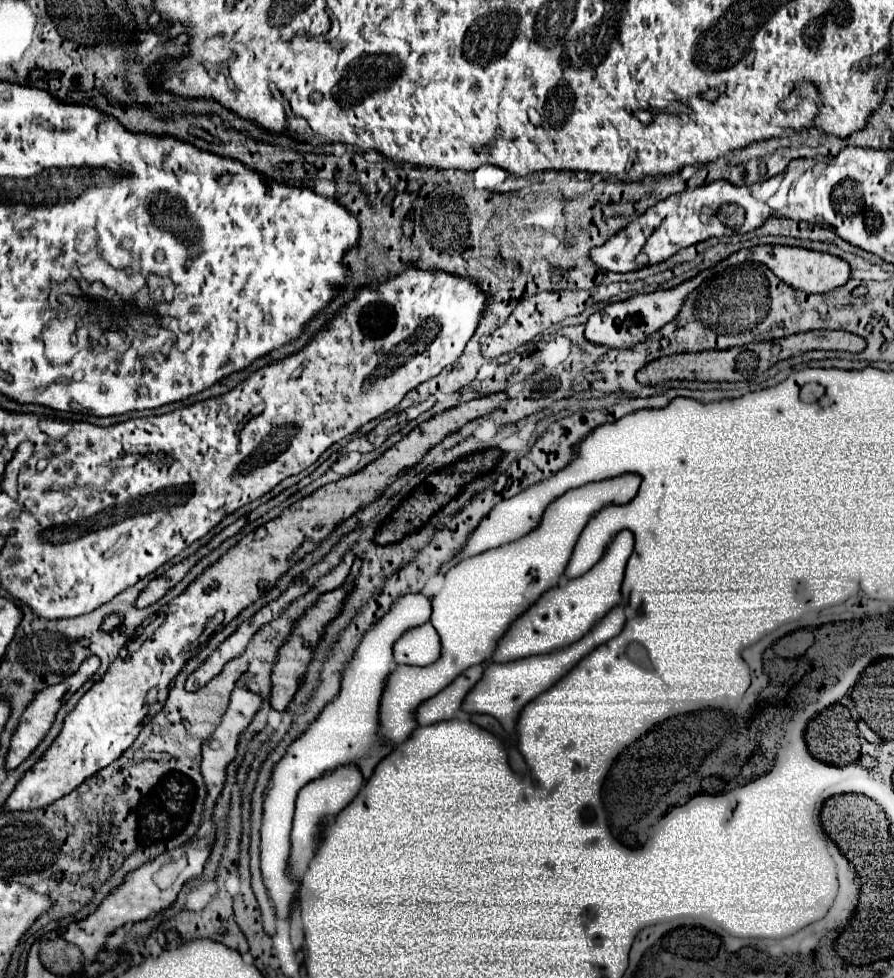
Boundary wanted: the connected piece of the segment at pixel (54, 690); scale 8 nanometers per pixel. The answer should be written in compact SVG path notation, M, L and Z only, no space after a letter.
M87 657L81 663L81 669L77 669L77 673L73 673L73 677L67 677L65 681L61 681L61 685L51 685L49 689L41 689L41 693L37 693L37 697L33 697L33 701L29 703L29 709L25 709L25 713L21 715L21 721L19 721L19 725L17 725L13 737L11 737L11 745L9 745L9 751L5 755L5 769L7 771L15 769L17 765L21 765L31 755L31 751L39 745L39 741L49 731L57 709L97 671L97 667L99 667L99 659L97 657Z

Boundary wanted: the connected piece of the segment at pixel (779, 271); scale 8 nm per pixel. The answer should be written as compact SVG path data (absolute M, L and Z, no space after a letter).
M757 245L751 249L755 261L769 265L769 269L787 285L807 291L807 293L825 293L839 285L845 285L849 279L849 263L837 255L811 251L805 247L789 247L789 245Z

